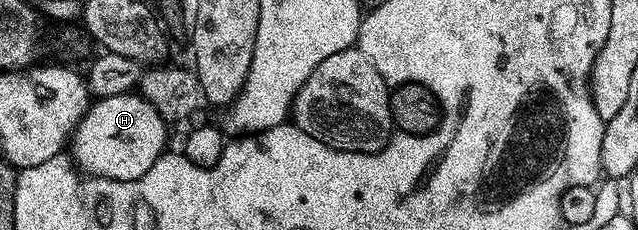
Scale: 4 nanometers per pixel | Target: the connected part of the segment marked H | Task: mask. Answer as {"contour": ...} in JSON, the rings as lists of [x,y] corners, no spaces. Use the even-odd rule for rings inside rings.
{"contour":[[[141,93],[108,96],[97,99],[87,110],[74,130],[68,150],[73,165],[83,175],[131,182],[142,178],[144,172],[148,172],[148,168],[152,168],[152,164],[162,157],[167,149],[166,129],[166,119],[156,112],[152,104],[148,104]]]}

